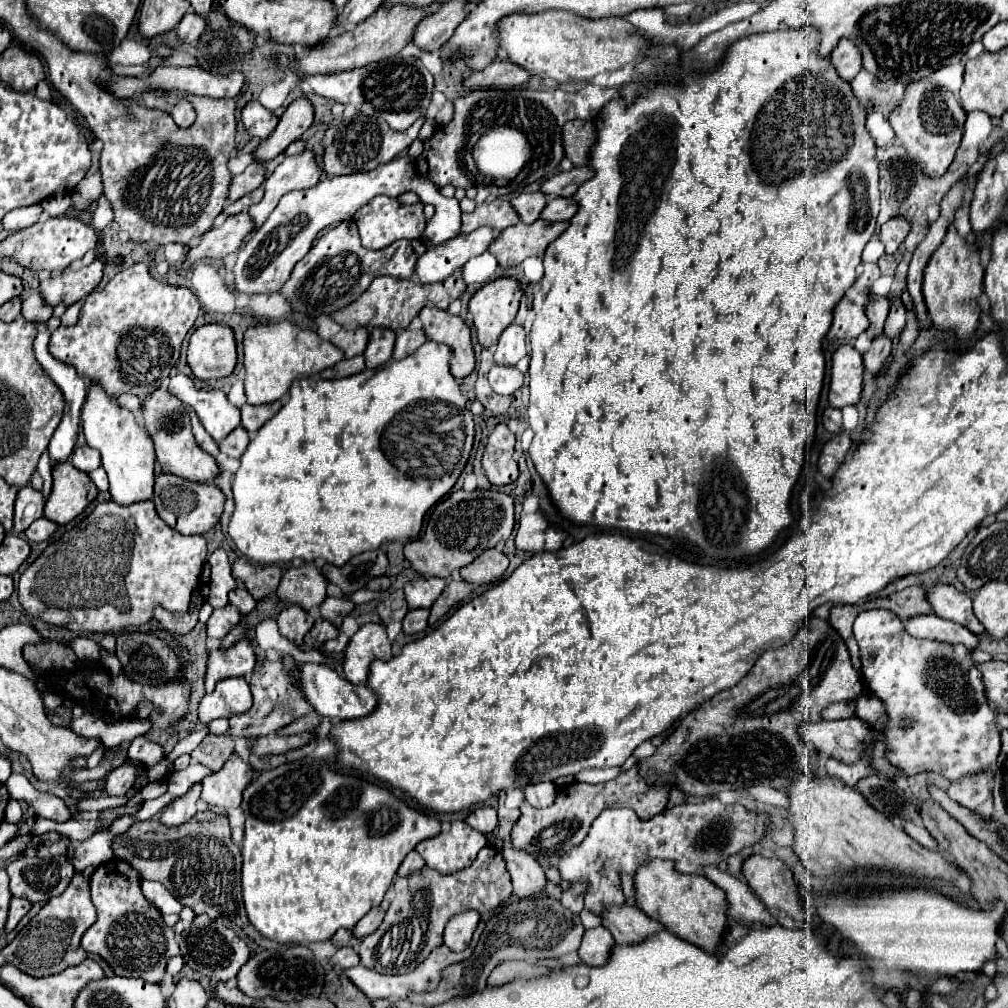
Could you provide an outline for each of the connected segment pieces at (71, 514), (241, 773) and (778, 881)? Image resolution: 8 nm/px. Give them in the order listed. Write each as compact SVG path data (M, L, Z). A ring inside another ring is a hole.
M69 461L59 463L53 469L53 489L45 503L45 517L65 525L85 511L85 507L97 497L99 489Z
M233 753L225 765L219 771L213 771L209 777L201 781L201 797L209 805L217 807L239 807L243 799L245 785L253 781L253 769L249 763L245 763L239 753Z
M753 855L745 861L743 873L755 895L767 907L777 907L795 921L803 921L807 925L813 923L811 915L805 911L799 881L781 859L765 859L761 855Z

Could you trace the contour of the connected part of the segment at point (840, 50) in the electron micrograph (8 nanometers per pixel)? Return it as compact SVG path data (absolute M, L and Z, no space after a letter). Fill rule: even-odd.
M841 39L831 53L831 63L837 75L845 81L851 81L861 69L861 51L849 39Z

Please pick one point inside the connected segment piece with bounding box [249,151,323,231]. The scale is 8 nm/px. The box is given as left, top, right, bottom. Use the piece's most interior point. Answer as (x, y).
(300, 172)

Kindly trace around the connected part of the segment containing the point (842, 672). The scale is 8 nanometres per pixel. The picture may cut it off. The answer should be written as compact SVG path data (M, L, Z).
M811 613L793 641L779 649L765 651L753 669L735 687L715 693L711 699L703 701L703 705L689 711L651 757L637 761L639 773L649 785L671 785L673 789L679 787L679 791L697 797L719 795L727 789L747 789L751 785L765 785L785 791L793 787L793 781L801 777L801 773L807 773L807 763L809 773L821 775L819 751L811 755L797 729L801 729L801 725L807 721L823 721L821 711L827 705L839 703L843 699L859 699L861 695L865 695L865 679L859 671L853 669L845 641L827 619Z

